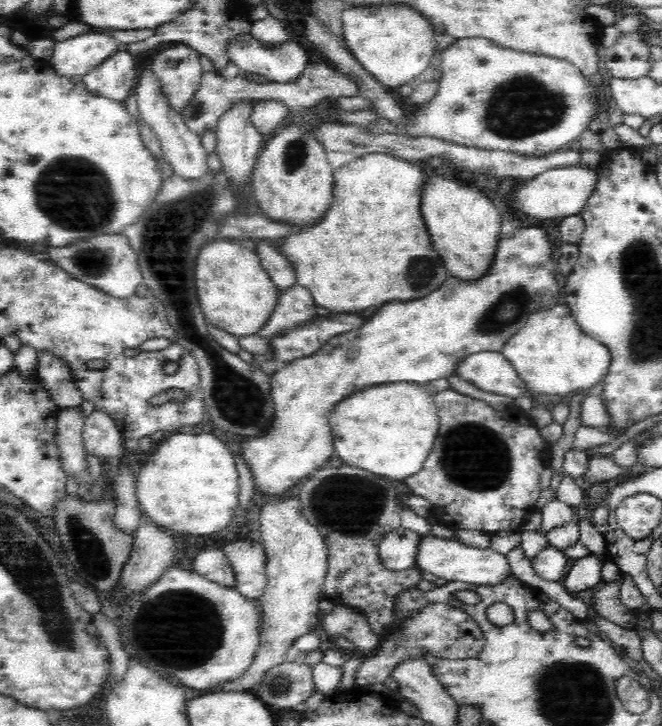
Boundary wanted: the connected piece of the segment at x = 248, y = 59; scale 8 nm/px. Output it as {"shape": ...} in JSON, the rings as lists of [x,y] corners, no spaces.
{"shape":[[[252,33],[235,36],[227,44],[226,56],[228,56],[230,62],[241,69],[241,73],[256,73],[265,76],[269,82],[276,82],[277,84],[296,82],[310,63],[306,50],[296,40],[289,40],[284,44],[278,45],[276,48],[271,48],[260,44],[258,39],[254,39]]]}

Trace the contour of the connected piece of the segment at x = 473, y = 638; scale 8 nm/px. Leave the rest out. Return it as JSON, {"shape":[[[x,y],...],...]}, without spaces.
{"shape":[[[444,602],[426,605],[411,615],[410,619],[406,619],[408,622],[404,628],[394,628],[394,632],[384,638],[384,646],[380,646],[376,656],[367,657],[363,661],[355,676],[360,687],[384,683],[402,661],[413,660],[414,657],[422,657],[422,660],[432,657],[462,660],[478,656],[482,652],[485,645],[484,633],[466,612]]]}

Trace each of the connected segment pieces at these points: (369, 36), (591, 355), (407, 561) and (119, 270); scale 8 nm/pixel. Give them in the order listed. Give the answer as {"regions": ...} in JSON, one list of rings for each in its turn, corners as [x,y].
{"regions":[[[[404,4],[383,6],[356,5],[343,10],[343,40],[356,61],[384,87],[416,83],[416,78],[430,66],[437,50],[436,27],[422,13]]],[[[557,304],[546,310],[532,313],[527,317],[526,324],[518,330],[516,334],[506,342],[506,346],[502,347],[501,353],[514,365],[514,368],[521,375],[525,385],[532,391],[535,400],[542,394],[562,395],[573,390],[584,390],[592,388],[603,380],[605,374],[609,372],[611,363],[611,354],[608,348],[602,342],[586,336],[576,319],[572,316],[570,307],[566,304]]],[[[401,526],[386,534],[379,544],[379,556],[386,570],[415,568],[420,537],[418,532]]],[[[108,234],[90,240],[72,242],[66,246],[49,247],[48,258],[58,264],[58,268],[72,274],[74,278],[92,285],[110,296],[126,298],[136,294],[136,288],[143,283],[142,271],[126,236]]]]}

